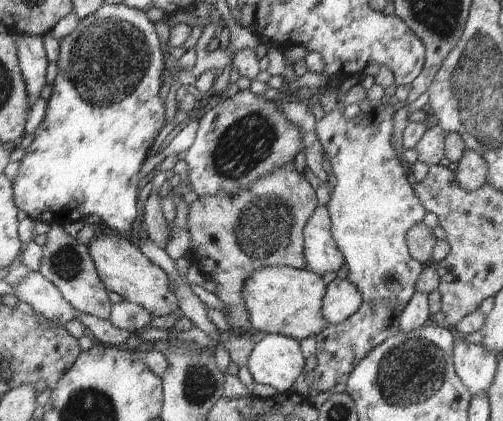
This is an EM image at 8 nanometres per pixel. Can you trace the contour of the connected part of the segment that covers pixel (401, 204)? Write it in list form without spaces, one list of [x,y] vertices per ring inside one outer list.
[[[336,103],[336,109],[333,109],[332,112],[326,113],[326,116],[315,124],[315,134],[322,146],[325,156],[330,160],[330,166],[332,171],[330,173],[331,177],[334,179],[334,188],[332,190],[332,196],[328,198],[326,203],[328,204],[329,216],[331,221],[330,234],[338,248],[339,252],[342,252],[344,256],[345,264],[348,266],[348,280],[352,282],[358,288],[360,292],[360,298],[362,298],[363,303],[360,305],[360,308],[352,315],[348,320],[344,322],[328,325],[322,332],[319,332],[315,338],[317,342],[316,347],[316,358],[318,359],[318,364],[313,369],[312,374],[316,374],[315,378],[312,379],[312,389],[316,392],[332,392],[332,393],[344,393],[346,390],[348,377],[351,375],[351,372],[356,368],[356,365],[373,349],[376,348],[381,342],[384,342],[386,339],[389,339],[391,336],[394,336],[399,330],[399,318],[401,317],[401,312],[404,310],[404,307],[408,304],[408,301],[416,293],[416,284],[418,283],[418,278],[420,274],[426,270],[422,264],[418,263],[410,255],[408,244],[406,243],[406,234],[408,230],[414,226],[414,224],[420,224],[423,221],[427,211],[424,209],[424,206],[420,204],[420,200],[416,198],[416,194],[412,189],[412,186],[409,184],[408,173],[405,172],[403,163],[400,163],[396,152],[394,152],[394,146],[392,146],[392,132],[394,132],[394,108],[391,104],[373,104],[374,112],[371,114],[358,114],[355,118],[346,118],[344,116],[344,106],[340,103]]]

